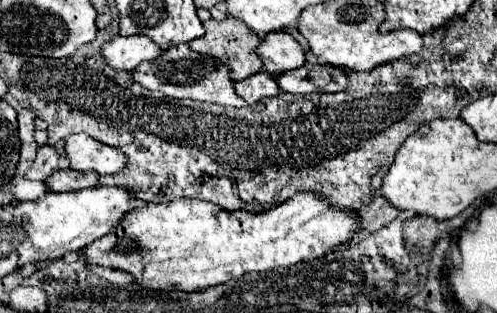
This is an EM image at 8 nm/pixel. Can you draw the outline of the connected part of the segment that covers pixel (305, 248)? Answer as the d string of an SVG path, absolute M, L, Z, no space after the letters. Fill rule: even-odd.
M299 193L277 209L269 209L267 213L229 213L201 199L179 197L171 203L145 203L143 207L125 213L121 217L121 223L111 233L89 243L81 253L87 265L99 265L131 273L139 287L193 293L227 283L229 279L241 277L245 273L259 273L277 267L289 267L301 261L319 259L329 253L331 247L347 243L355 235L355 231L357 223L353 221L353 217L349 217L349 213L329 209L329 205L325 205L325 201L321 201L321 197L317 197L315 193Z

